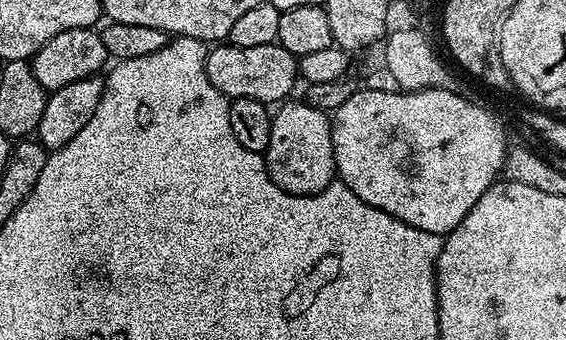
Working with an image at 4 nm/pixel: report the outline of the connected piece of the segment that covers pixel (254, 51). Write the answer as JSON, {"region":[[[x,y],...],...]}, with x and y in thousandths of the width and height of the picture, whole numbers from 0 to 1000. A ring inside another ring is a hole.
{"region":[[[383,126],[364,153],[362,206],[366,232],[398,285],[428,285],[470,303],[496,303],[512,282],[518,247],[528,238],[528,179],[514,150],[493,129],[472,138],[415,138]]]}

